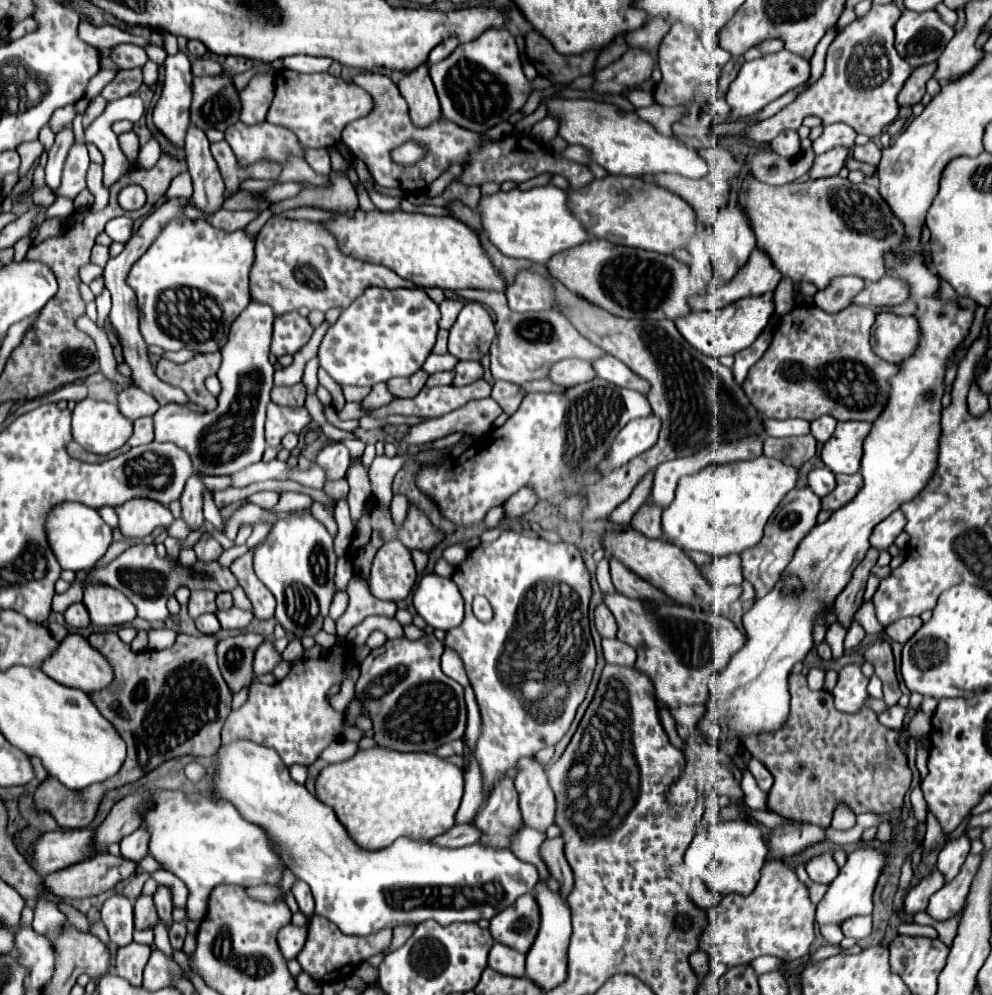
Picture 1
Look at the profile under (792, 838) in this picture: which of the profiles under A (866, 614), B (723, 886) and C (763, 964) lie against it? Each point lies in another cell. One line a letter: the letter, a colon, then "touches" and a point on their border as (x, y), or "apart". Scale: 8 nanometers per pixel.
A: apart
B: touches (768, 849)
C: apart

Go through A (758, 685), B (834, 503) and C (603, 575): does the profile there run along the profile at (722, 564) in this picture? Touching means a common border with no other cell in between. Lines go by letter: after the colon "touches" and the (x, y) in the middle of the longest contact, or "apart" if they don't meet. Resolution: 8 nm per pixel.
A: apart
B: apart
C: apart

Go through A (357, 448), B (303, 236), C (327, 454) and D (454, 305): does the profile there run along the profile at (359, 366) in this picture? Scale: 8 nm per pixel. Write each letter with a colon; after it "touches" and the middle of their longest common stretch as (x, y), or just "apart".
A: apart
B: touches (377, 286)
C: apart
D: touches (439, 316)

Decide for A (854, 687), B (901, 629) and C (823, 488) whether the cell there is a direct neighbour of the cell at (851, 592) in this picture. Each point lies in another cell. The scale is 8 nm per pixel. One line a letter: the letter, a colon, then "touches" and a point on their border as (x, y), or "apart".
A: apart
B: apart
C: apart

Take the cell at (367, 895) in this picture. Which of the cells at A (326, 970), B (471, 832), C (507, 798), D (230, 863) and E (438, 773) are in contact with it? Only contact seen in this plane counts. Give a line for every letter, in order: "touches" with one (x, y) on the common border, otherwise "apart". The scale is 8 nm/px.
A: touches (347, 934)
B: touches (453, 847)
C: touches (493, 845)
D: touches (256, 824)
E: touches (354, 840)

